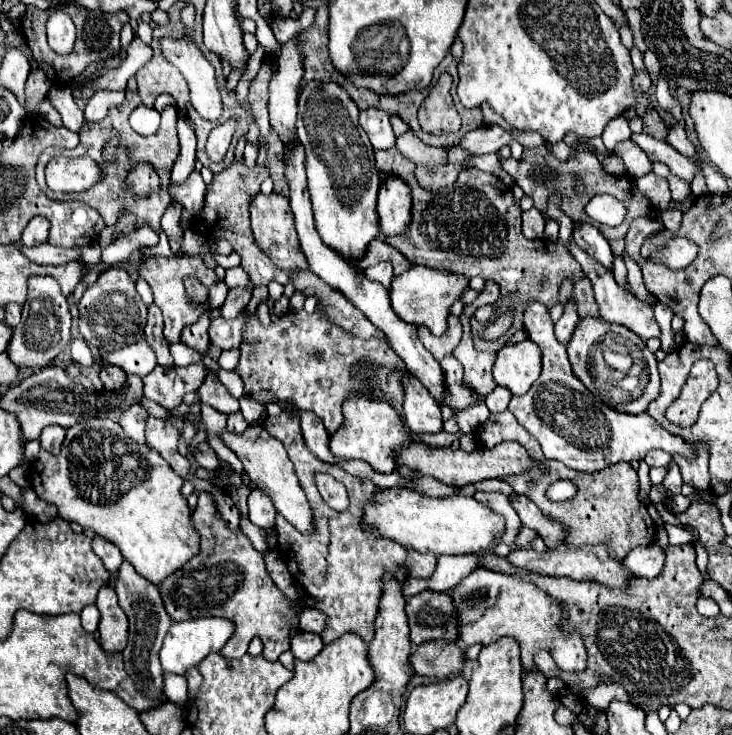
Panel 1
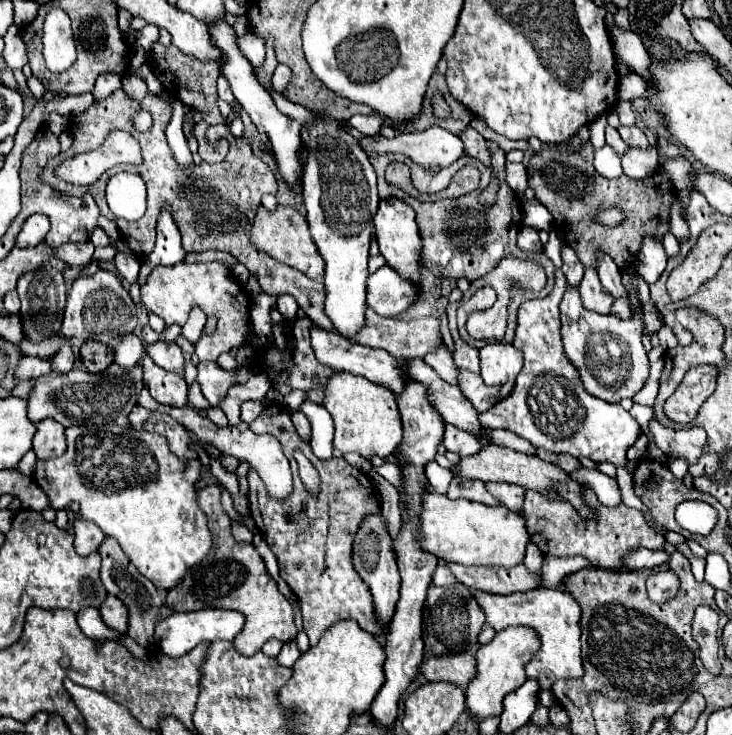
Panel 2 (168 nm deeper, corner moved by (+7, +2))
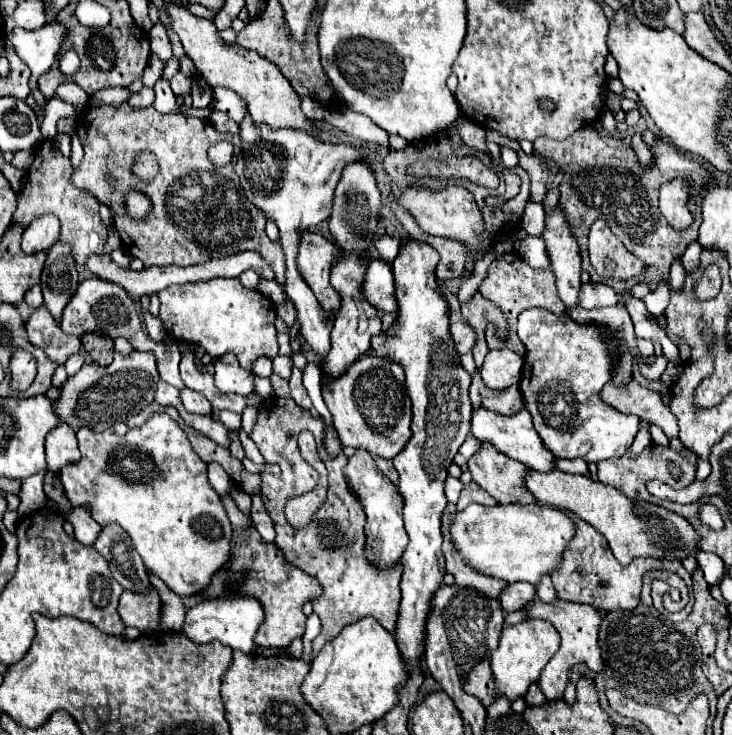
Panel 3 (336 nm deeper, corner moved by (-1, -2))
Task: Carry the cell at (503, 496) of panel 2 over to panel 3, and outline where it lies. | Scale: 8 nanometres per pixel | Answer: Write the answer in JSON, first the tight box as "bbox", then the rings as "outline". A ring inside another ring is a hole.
{"bbox":[468,442,526,504],"outline":[[[482,442],[482,448],[468,460],[468,470],[472,472],[472,480],[500,504],[514,500],[514,488],[524,488],[522,478],[526,474],[526,466],[500,454],[486,442]]]}

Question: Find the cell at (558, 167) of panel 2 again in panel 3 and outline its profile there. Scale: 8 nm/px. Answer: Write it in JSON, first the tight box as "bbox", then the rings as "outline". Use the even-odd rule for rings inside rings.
{"bbox":[534,126,710,290],"outline":[[[586,126],[564,142],[538,138],[534,140],[534,152],[546,160],[552,160],[558,170],[564,172],[564,178],[558,186],[560,208],[580,246],[582,268],[590,274],[594,282],[608,282],[596,274],[588,260],[588,230],[596,220],[606,220],[610,230],[618,236],[618,240],[622,240],[626,250],[638,256],[638,260],[646,266],[646,274],[638,276],[636,282],[648,282],[652,290],[662,278],[666,278],[672,258],[684,254],[686,246],[698,238],[699,226],[702,223],[700,190],[710,184],[710,174],[696,158],[678,150],[676,146],[658,140],[658,144],[652,146],[654,164],[650,166],[650,170],[642,170],[636,162],[632,148],[622,146],[618,136],[608,136],[592,126]],[[674,178],[692,181],[689,196],[695,198],[697,210],[693,214],[692,226],[688,226],[686,230],[674,230],[658,208],[660,186]]]}

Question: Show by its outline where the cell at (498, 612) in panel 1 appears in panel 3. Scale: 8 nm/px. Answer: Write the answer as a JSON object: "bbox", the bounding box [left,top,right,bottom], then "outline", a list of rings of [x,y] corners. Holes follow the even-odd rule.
{"bbox":[524,598,602,700],"outline":[[[560,598],[550,604],[546,604],[542,600],[532,600],[524,606],[524,610],[526,610],[526,618],[540,618],[540,620],[550,622],[562,636],[558,652],[544,666],[544,670],[538,678],[538,686],[548,700],[560,700],[564,696],[564,690],[570,680],[568,674],[570,674],[572,666],[586,664],[594,672],[602,670],[602,656],[600,656],[600,648],[598,648],[598,626],[600,626],[602,616],[598,610],[594,610],[592,606],[586,606],[586,604],[568,602],[568,600],[560,600]]]}

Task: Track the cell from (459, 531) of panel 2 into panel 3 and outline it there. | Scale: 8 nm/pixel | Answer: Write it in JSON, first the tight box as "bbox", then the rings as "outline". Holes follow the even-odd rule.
{"bbox":[450,504,574,584],"outline":[[[470,504],[450,516],[450,538],[462,560],[474,570],[506,580],[538,584],[542,574],[550,574],[566,542],[574,536],[574,524],[556,508],[542,504],[496,504],[492,508]]]}

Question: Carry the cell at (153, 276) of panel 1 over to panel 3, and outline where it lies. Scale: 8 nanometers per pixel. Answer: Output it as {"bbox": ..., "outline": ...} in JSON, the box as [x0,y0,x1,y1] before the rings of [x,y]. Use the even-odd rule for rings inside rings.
{"bbox":[156,278,278,370],"outline":[[[212,278],[212,280],[204,280],[204,282],[168,286],[166,290],[160,290],[156,296],[160,300],[160,320],[164,322],[166,332],[170,336],[174,336],[178,342],[204,346],[206,352],[214,360],[224,356],[226,352],[234,352],[240,366],[250,370],[250,364],[258,356],[274,358],[278,354],[276,328],[274,328],[274,304],[266,296],[262,296],[258,290],[244,288],[238,278]]]}

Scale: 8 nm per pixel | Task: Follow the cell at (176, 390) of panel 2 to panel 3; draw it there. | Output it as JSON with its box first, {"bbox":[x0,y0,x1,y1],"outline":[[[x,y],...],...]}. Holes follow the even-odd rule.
{"bbox":[180,388,212,414],"outline":[[[190,388],[180,390],[180,400],[182,400],[184,408],[188,412],[192,412],[192,414],[210,414],[212,412],[210,402],[202,394],[198,394],[198,392],[190,390]]]}

